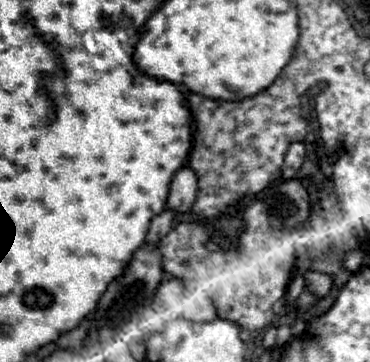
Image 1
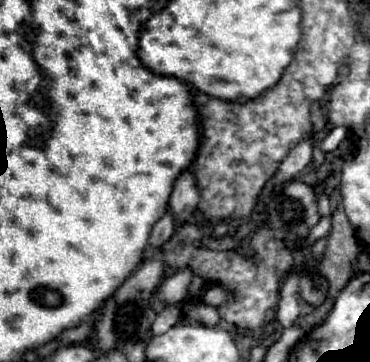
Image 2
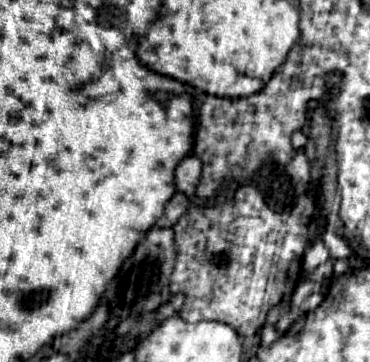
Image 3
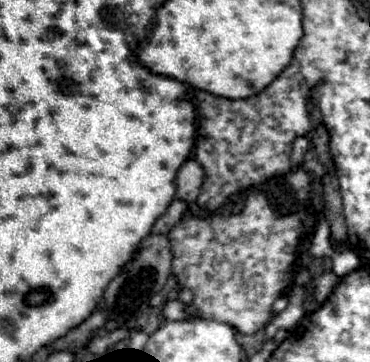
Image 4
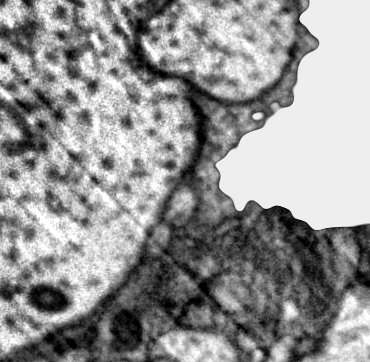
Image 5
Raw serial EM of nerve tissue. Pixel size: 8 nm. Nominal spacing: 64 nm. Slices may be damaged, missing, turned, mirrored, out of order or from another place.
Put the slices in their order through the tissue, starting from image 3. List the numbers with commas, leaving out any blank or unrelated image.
3, 4, 1, 2, 5

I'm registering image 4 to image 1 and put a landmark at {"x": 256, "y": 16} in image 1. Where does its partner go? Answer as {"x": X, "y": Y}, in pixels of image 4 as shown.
{"x": 261, "y": 13}

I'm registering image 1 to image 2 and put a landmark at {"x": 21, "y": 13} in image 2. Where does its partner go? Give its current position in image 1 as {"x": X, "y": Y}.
{"x": 16, "y": 16}

